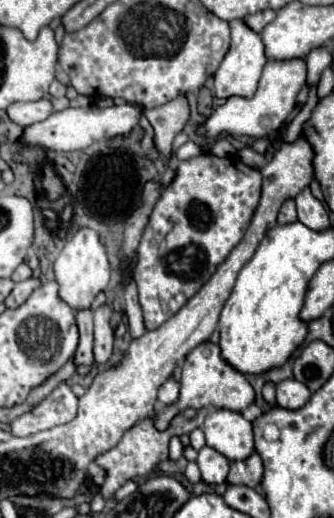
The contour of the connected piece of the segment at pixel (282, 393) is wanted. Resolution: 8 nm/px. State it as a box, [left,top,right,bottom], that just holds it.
[276,378,312,410]

